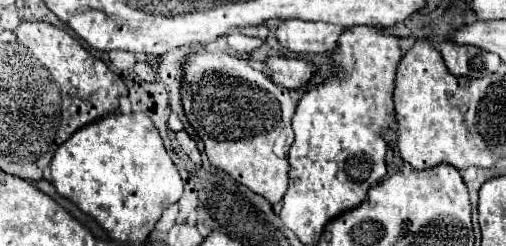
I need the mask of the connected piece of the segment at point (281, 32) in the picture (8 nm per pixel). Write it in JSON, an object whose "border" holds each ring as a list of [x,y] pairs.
{"border":[[[285,20],[277,28],[277,42],[295,54],[331,52],[343,30],[325,22]]]}

